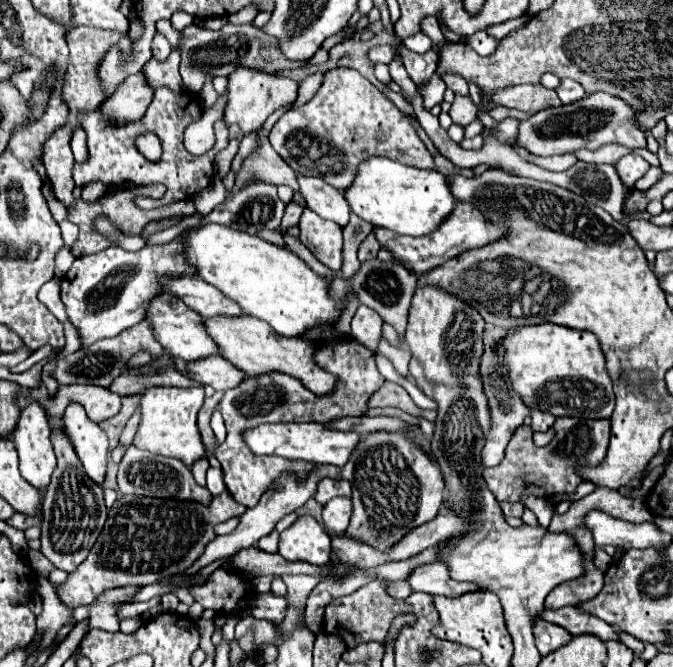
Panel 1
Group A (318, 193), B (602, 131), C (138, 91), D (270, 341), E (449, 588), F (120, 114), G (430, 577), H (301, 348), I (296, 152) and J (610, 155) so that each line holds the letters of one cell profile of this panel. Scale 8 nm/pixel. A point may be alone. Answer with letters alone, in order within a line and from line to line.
A
B
C F
D H
E G
I
J

